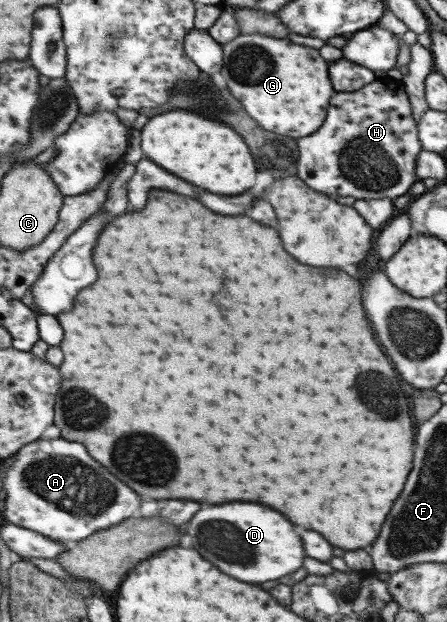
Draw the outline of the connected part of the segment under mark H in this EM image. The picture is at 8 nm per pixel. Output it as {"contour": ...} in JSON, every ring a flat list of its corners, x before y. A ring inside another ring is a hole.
{"contour":[[377,77,356,91,336,93,326,110,326,118,320,128,312,134,292,140,298,150,295,176,308,188,328,196,352,196,355,200,376,200,377,198,390,198,409,193,409,188,418,180,415,175,415,162,417,154,421,151,417,128,411,115,408,98,404,93,402,83,394,81,394,86,384,86]]}

